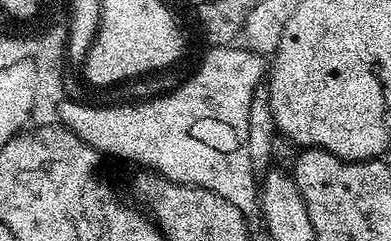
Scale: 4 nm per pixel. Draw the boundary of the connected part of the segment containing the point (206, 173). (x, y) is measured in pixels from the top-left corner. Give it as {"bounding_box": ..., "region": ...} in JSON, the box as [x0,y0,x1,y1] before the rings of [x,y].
{"bounding_box":[58,46,268,214],"region":[[[246,46],[208,47],[204,52],[199,69],[180,88],[164,96],[155,96],[140,104],[111,104],[108,108],[99,104],[78,104],[66,98],[59,104],[58,123],[101,154],[109,152],[123,160],[132,160],[139,164],[135,166],[158,172],[178,184],[213,190],[213,194],[221,194],[221,198],[233,202],[244,214],[258,213],[261,188],[249,160],[249,110],[254,92],[268,75],[268,61]]]}

